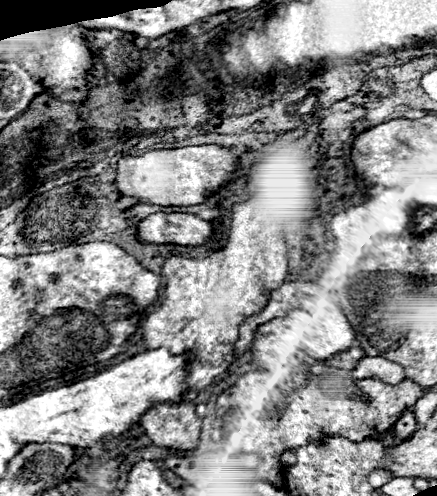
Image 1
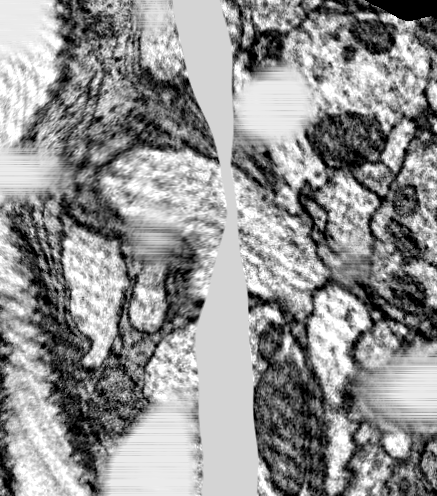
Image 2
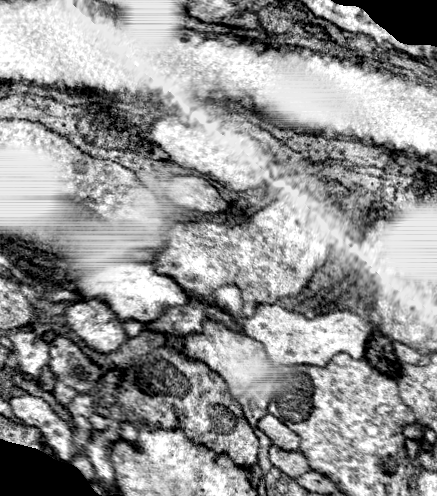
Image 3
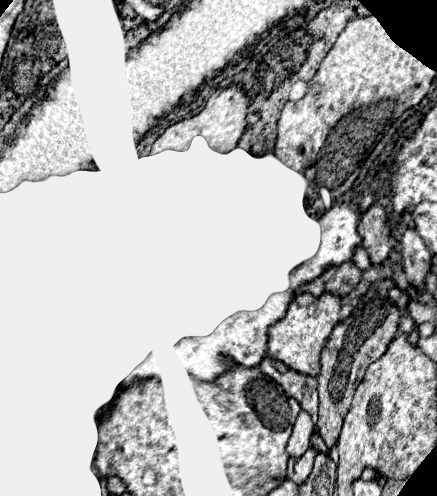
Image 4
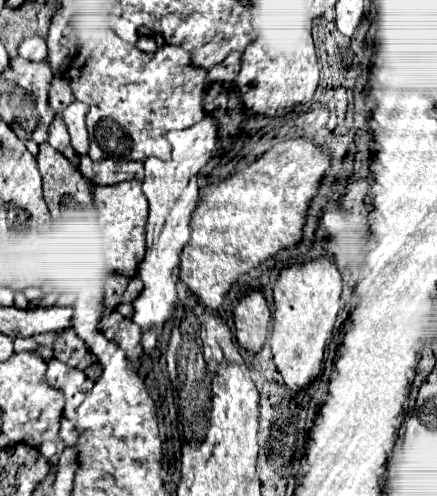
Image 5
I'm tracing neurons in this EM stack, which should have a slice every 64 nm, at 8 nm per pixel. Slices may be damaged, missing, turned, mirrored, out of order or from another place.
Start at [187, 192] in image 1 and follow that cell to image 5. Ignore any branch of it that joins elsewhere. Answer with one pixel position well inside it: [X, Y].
[306, 302]

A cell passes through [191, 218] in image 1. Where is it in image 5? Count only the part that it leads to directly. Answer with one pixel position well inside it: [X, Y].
[250, 322]

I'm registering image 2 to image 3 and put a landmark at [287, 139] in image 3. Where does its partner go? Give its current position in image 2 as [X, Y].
[38, 226]

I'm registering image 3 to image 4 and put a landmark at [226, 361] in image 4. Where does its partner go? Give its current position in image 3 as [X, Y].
[300, 352]

